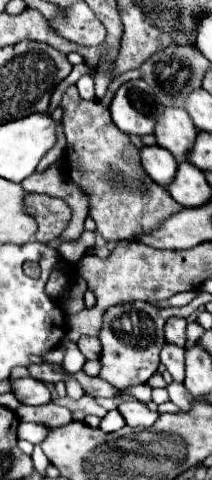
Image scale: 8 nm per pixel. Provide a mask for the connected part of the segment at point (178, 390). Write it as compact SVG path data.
M173 381L173 383L167 385L167 391L169 391L169 399L171 399L181 411L189 411L189 405L193 403L193 399L191 399L191 393L183 387L183 383Z

